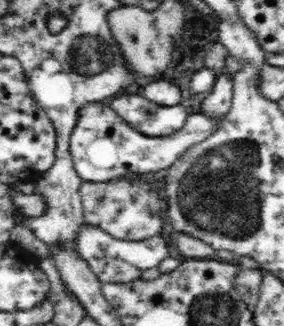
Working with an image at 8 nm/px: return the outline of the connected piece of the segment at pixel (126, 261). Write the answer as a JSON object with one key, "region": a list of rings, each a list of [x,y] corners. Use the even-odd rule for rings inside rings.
{"region":[[[86,225],[78,234],[78,253],[96,274],[100,283],[124,283],[139,278],[142,271],[158,267],[170,257],[168,243],[162,234],[152,235],[142,241],[129,242],[116,239],[95,226]]]}

